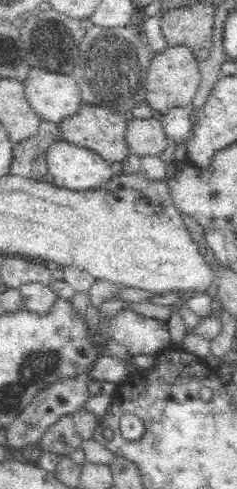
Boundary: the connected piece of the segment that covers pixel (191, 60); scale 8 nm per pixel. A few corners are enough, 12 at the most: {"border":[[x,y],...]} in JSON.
{"border":[[187,44],[153,53],[146,75],[153,110],[189,107],[199,90]]}

